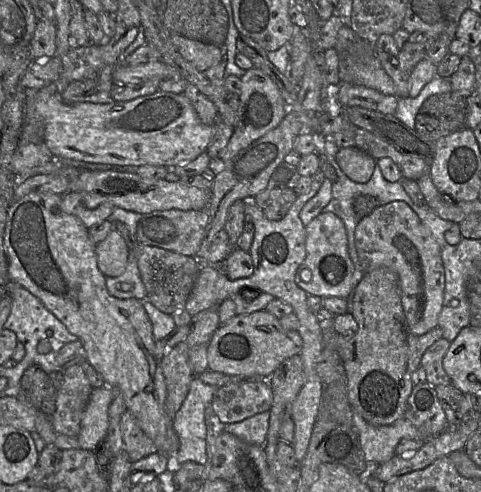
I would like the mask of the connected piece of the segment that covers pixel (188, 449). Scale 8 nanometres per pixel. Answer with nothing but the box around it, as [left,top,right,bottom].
[169,376,218,466]

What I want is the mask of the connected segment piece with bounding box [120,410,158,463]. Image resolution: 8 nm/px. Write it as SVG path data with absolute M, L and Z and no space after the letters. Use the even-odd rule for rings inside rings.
M126 410L120 418L124 451L132 463L158 452L154 442L143 432L132 413Z

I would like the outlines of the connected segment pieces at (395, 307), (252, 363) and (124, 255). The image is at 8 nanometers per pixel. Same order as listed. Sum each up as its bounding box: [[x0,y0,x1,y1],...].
[[336,267,442,425],[208,310,302,380],[95,229,129,277]]

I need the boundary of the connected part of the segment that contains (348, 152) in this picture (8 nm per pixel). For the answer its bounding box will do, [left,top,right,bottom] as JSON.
[336,147,376,183]

